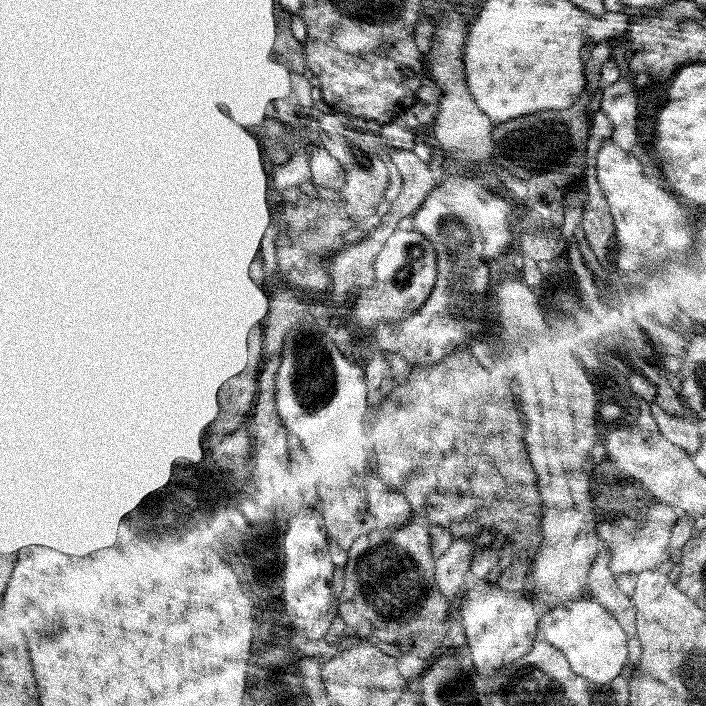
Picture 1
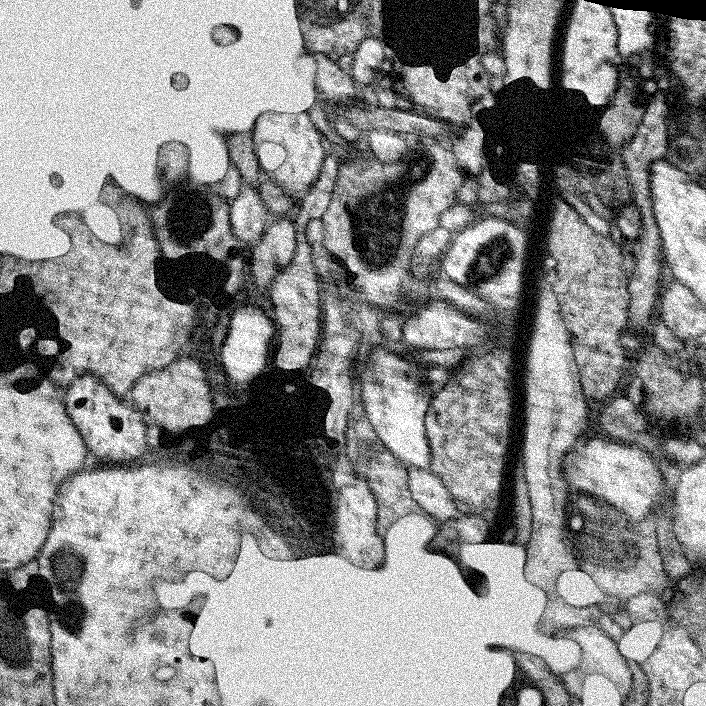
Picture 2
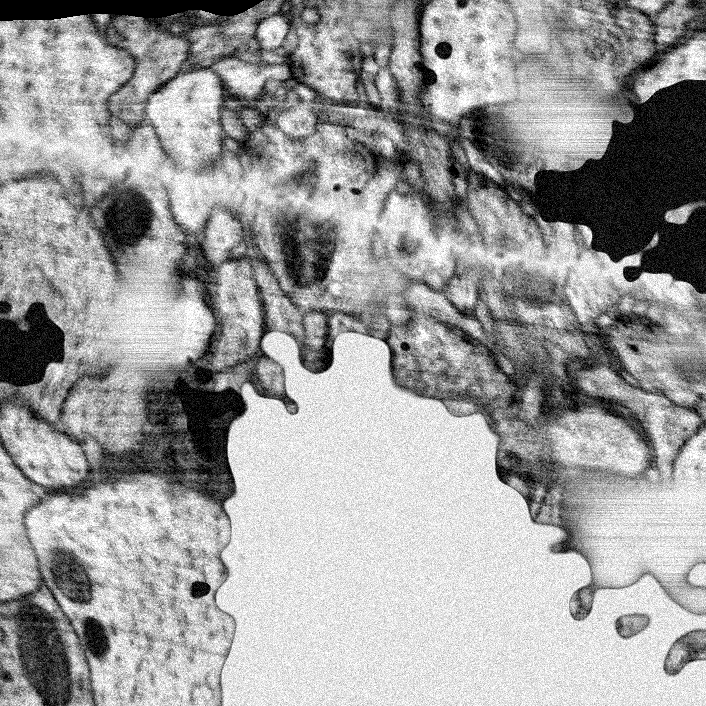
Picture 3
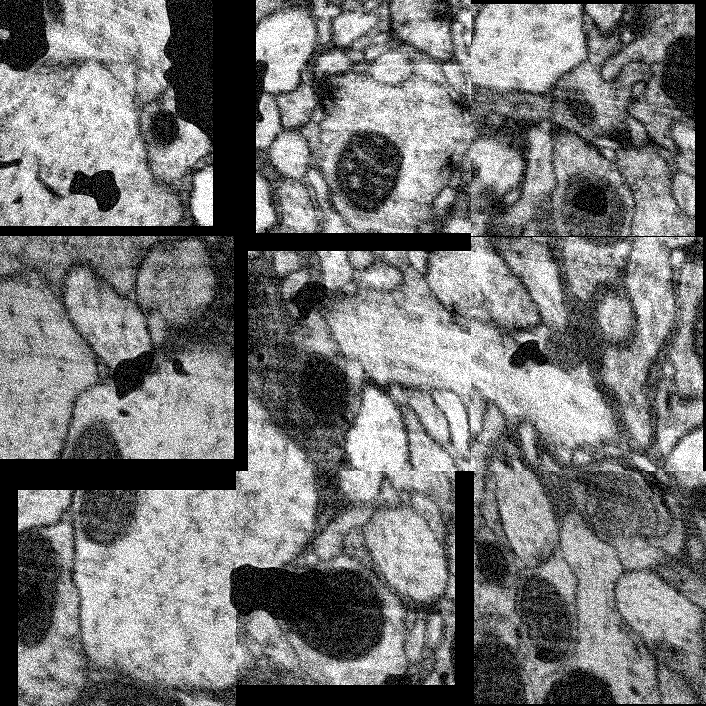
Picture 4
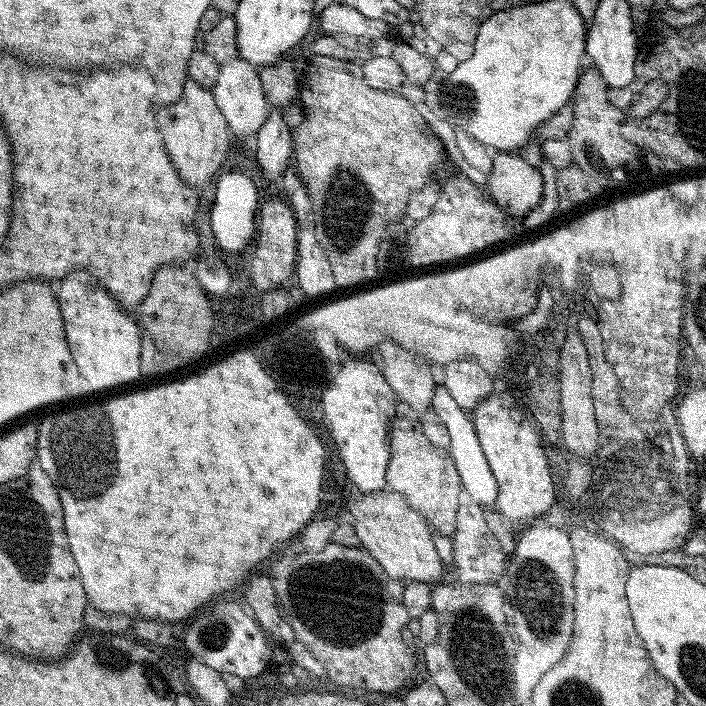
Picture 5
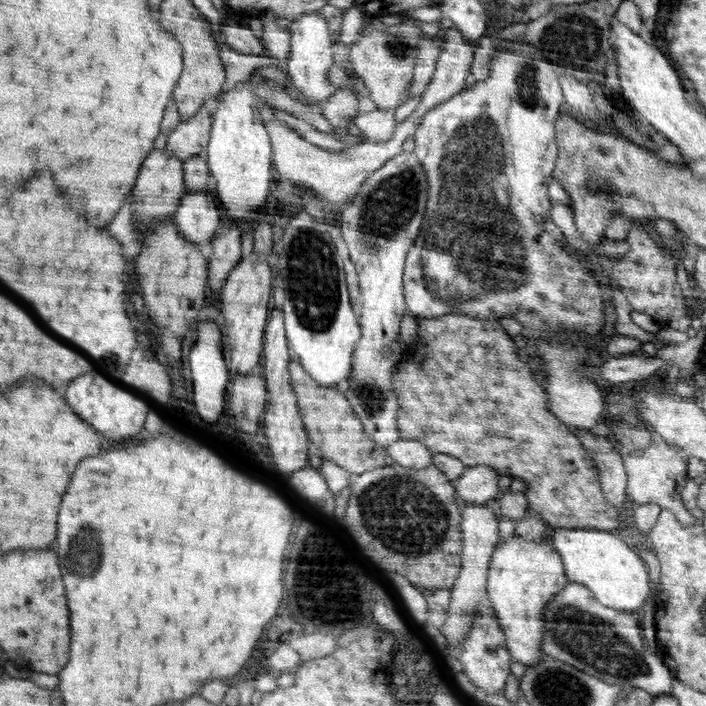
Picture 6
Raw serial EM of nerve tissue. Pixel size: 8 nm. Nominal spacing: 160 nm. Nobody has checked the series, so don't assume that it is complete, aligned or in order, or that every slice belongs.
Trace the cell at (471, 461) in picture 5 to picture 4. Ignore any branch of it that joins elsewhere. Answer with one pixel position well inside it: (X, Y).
(457, 414)

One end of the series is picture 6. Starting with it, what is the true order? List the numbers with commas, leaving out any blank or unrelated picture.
6, 1, 2, 3, 4, 5

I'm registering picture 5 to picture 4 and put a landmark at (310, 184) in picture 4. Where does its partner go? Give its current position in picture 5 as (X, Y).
(288, 218)

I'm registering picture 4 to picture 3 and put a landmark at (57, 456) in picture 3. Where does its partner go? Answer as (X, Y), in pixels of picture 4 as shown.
(125, 352)

